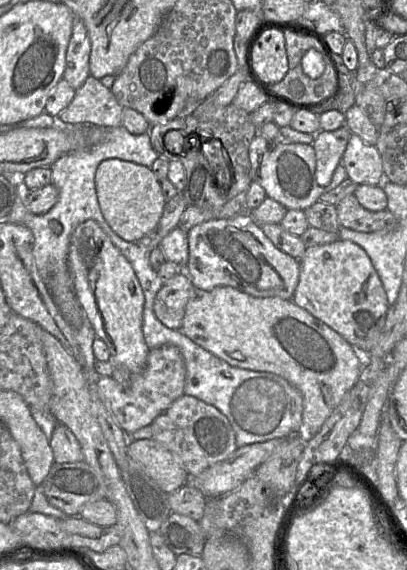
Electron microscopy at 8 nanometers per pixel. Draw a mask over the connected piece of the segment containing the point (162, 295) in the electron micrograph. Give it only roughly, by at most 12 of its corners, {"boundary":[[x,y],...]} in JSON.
{"boundary":[[179,271],[156,294],[156,317],[181,330],[186,305],[198,293]]}

